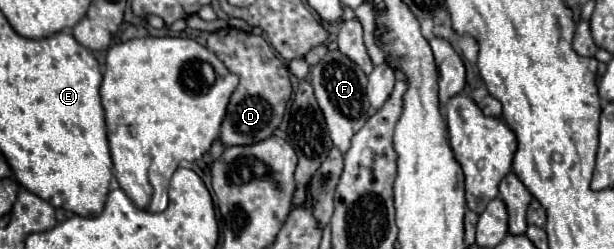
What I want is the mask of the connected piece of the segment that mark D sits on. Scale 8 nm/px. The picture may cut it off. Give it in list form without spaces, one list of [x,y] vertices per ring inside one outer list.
[[[233,27],[211,33],[207,37],[207,49],[213,51],[225,63],[225,67],[241,79],[231,95],[231,101],[227,105],[227,117],[221,125],[223,145],[247,145],[271,137],[273,131],[279,127],[285,105],[291,97],[289,71],[285,63],[275,57],[273,49],[263,37]]]

